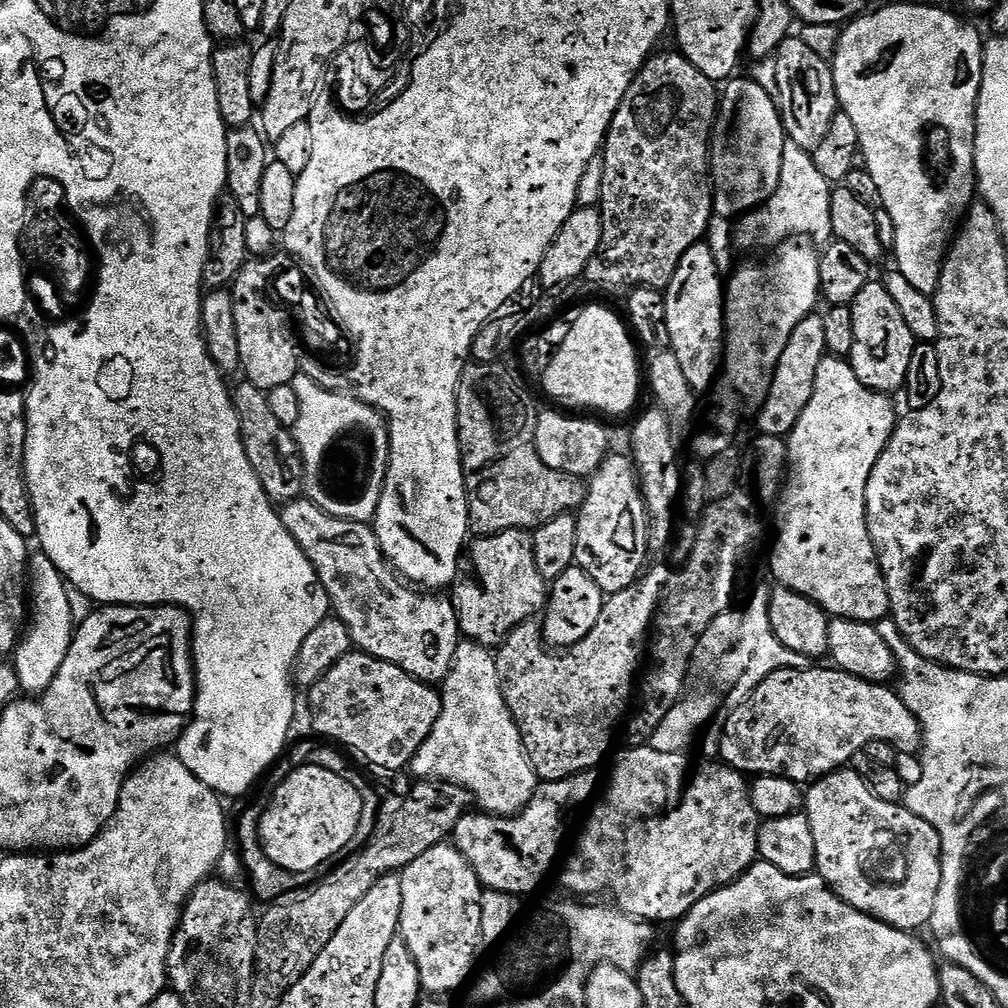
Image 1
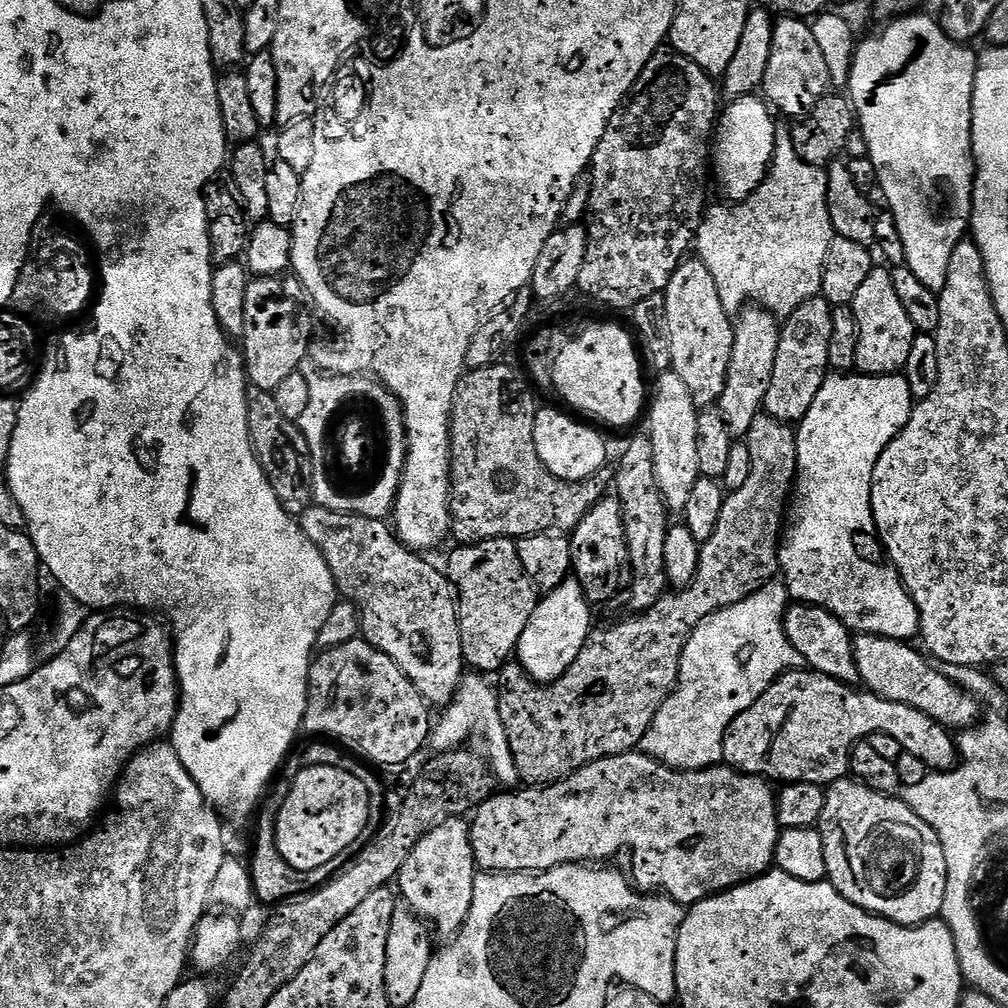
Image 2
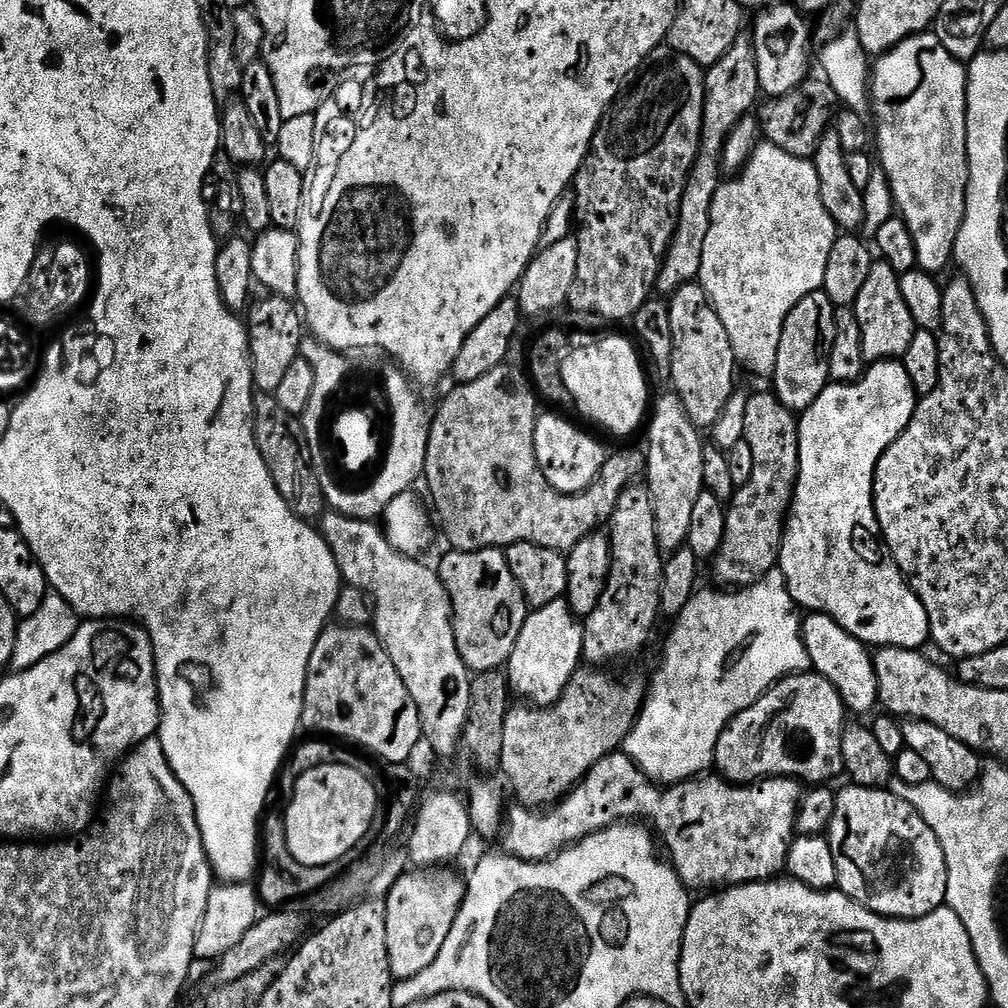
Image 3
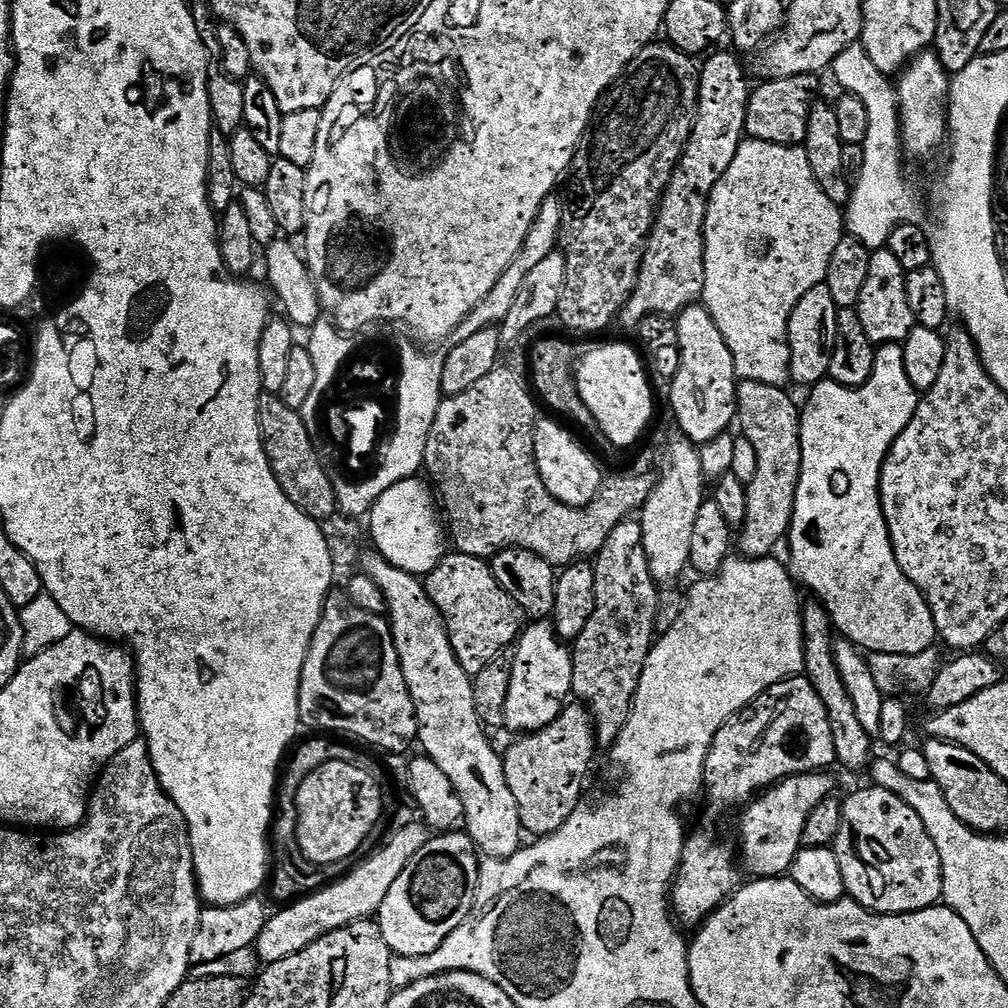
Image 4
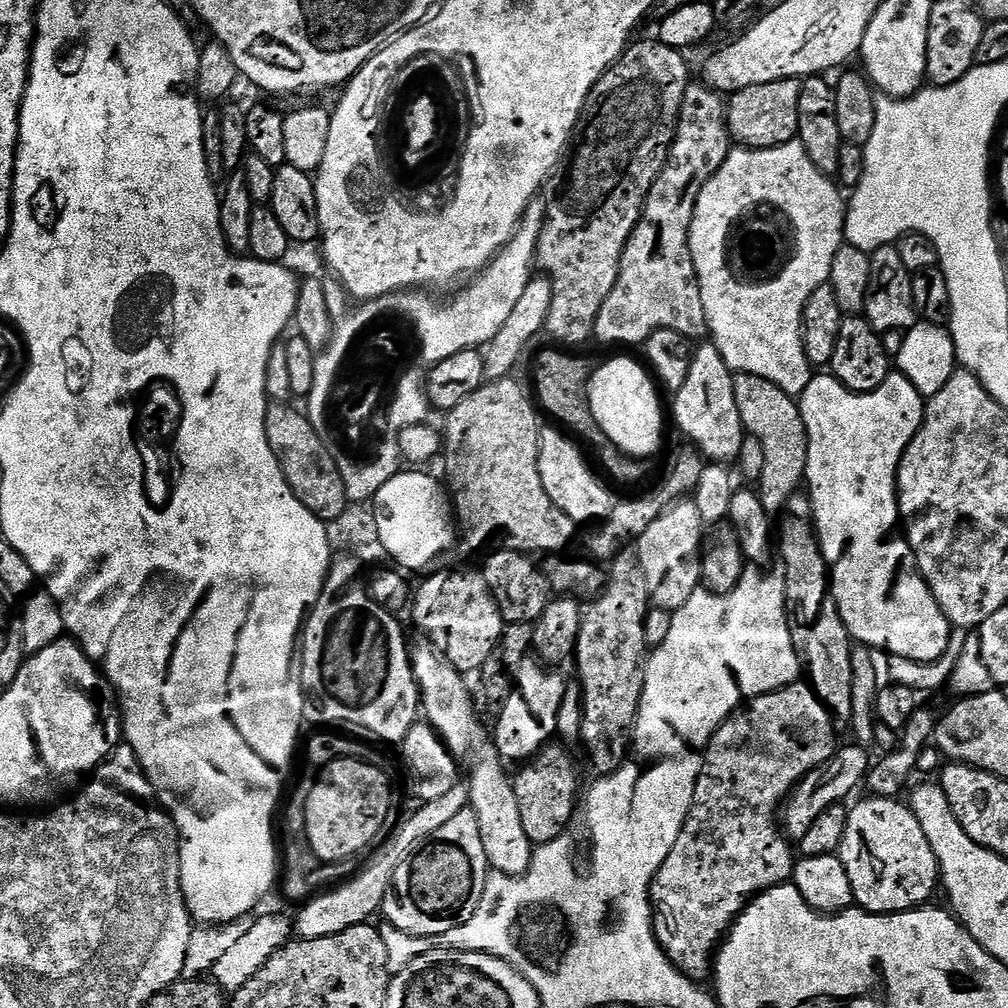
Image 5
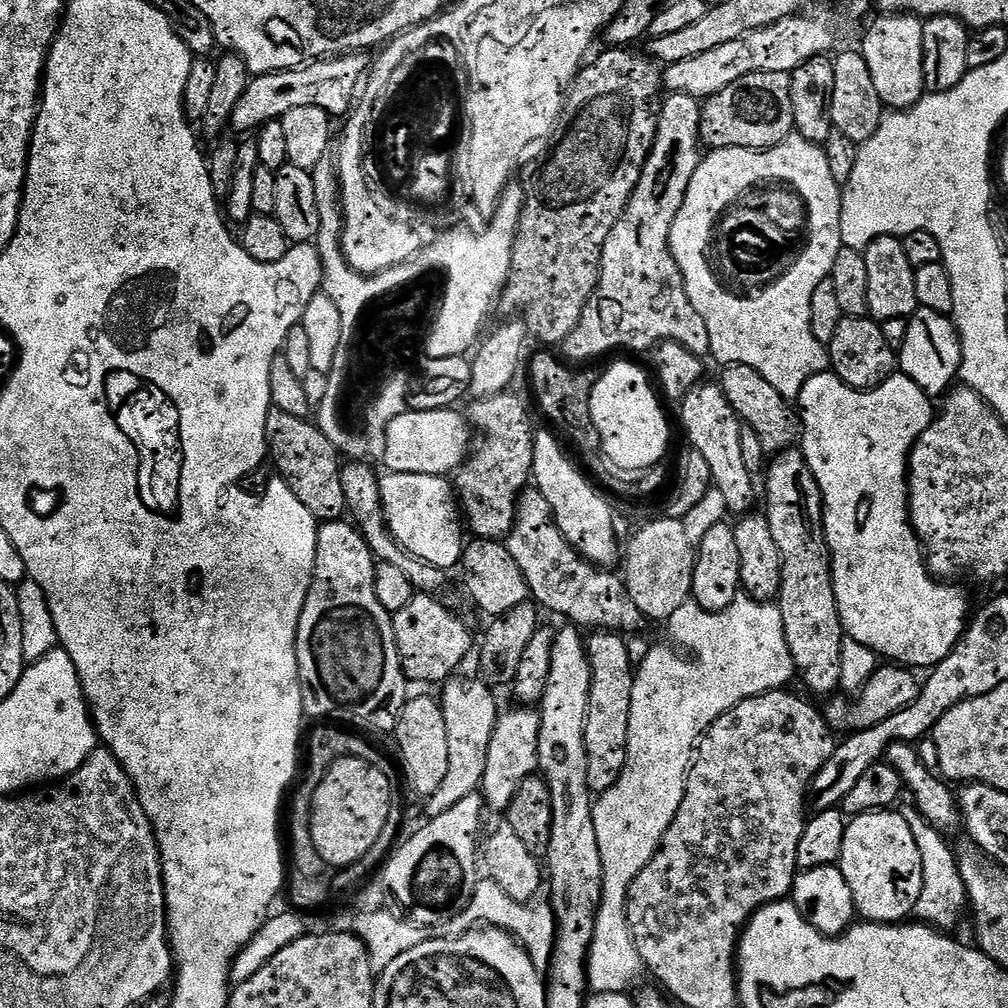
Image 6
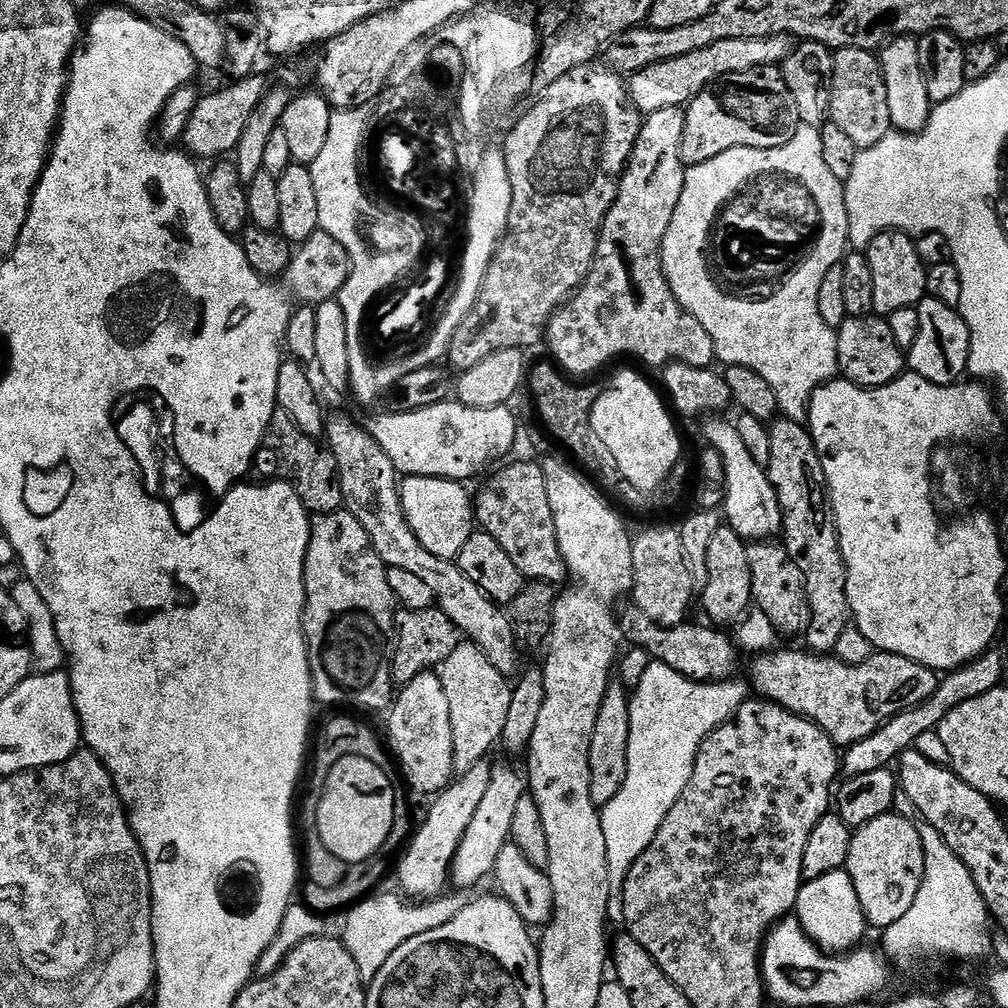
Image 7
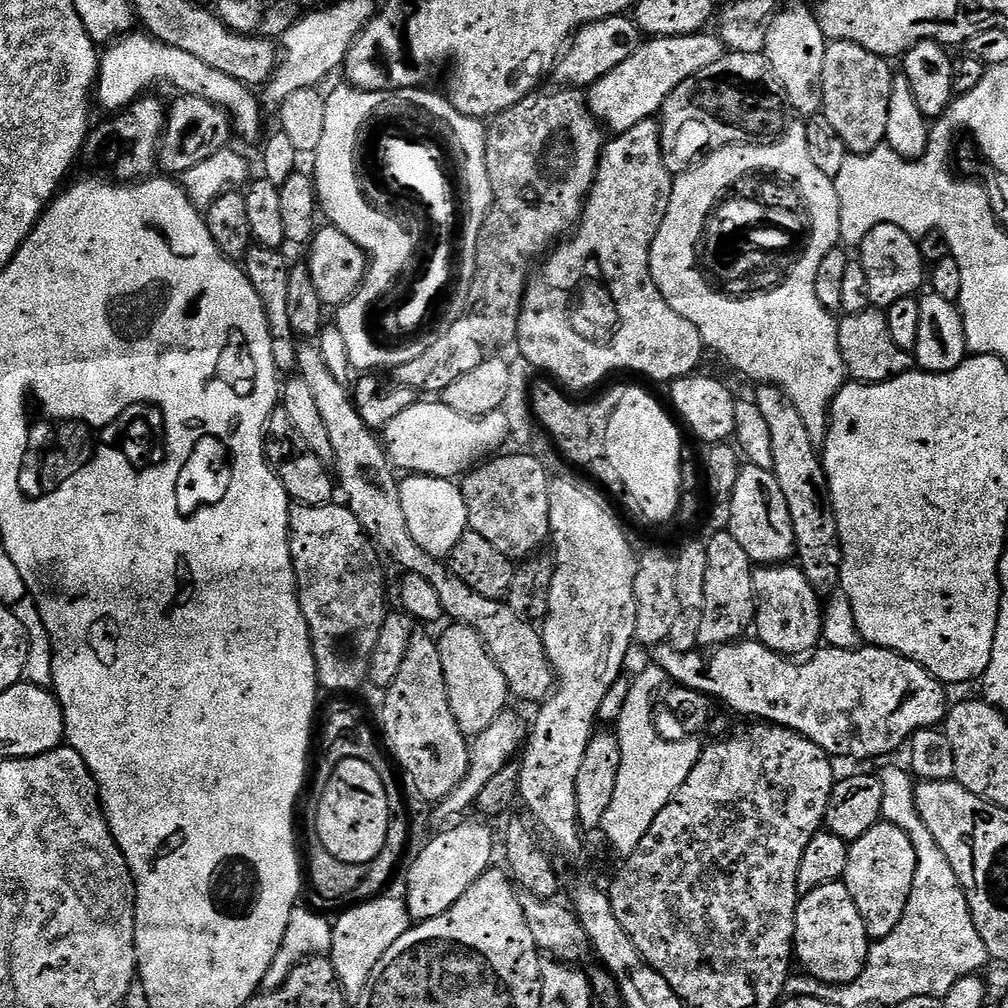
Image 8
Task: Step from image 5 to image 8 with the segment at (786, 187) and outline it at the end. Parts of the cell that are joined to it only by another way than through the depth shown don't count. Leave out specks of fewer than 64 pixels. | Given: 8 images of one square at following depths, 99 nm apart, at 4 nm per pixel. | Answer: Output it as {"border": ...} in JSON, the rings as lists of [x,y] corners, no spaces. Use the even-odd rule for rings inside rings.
{"border":[[[793,123],[787,133],[771,144],[735,144],[729,148],[719,148],[711,153],[703,162],[689,167],[688,172],[677,175],[672,182],[670,206],[666,206],[666,218],[662,218],[662,226],[652,243],[650,250],[650,270],[662,298],[686,322],[694,322],[702,334],[705,345],[712,348],[720,356],[725,356],[738,371],[752,380],[760,380],[761,385],[780,388],[792,402],[798,406],[798,414],[806,422],[806,430],[810,430],[810,438],[818,446],[823,445],[828,433],[828,417],[832,410],[832,400],[840,393],[846,383],[846,373],[842,354],[838,346],[838,320],[833,313],[824,309],[822,302],[814,294],[814,278],[818,278],[818,266],[822,266],[822,258],[830,254],[840,243],[840,207],[836,182],[833,177],[822,174],[818,166],[814,166],[814,158],[810,158],[810,150],[806,146],[806,127],[803,123]],[[747,168],[776,168],[795,176],[800,176],[804,183],[806,202],[815,219],[815,237],[810,246],[810,264],[791,265],[792,273],[777,288],[764,292],[761,296],[748,296],[745,300],[735,300],[732,296],[723,296],[715,292],[704,281],[702,273],[696,269],[696,243],[704,232],[704,223],[713,215],[712,203],[716,192],[724,188],[740,172]]]}

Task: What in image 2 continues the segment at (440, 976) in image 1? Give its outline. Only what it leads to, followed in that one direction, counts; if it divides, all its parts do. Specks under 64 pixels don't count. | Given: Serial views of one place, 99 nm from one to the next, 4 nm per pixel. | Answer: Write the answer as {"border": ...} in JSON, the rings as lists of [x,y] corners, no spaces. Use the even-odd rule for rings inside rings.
{"border":[[[460,818],[443,820],[422,837],[418,846],[410,850],[410,858],[402,862],[398,877],[399,895],[402,900],[404,895],[405,902],[409,904],[405,905],[412,915],[423,920],[437,937],[452,938],[470,914],[477,871],[469,825]]]}

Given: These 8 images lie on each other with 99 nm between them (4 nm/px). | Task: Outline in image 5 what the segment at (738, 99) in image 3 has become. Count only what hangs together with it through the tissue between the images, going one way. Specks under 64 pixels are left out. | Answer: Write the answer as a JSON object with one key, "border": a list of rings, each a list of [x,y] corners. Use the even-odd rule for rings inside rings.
{"border":[[[703,82],[685,87],[668,161],[645,198],[644,213],[626,242],[618,282],[614,282],[614,290],[598,310],[594,333],[597,341],[640,346],[659,328],[678,330],[678,334],[689,338],[708,332],[692,257],[692,219],[702,186],[726,162],[730,151],[724,100],[721,93]]]}

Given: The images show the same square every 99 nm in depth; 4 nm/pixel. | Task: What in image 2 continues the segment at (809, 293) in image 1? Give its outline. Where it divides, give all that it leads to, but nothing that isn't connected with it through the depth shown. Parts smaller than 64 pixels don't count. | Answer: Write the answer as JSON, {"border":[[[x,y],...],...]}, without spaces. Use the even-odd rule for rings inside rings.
{"border":[[[759,306],[745,307],[735,317],[730,370],[726,374],[726,386],[718,401],[726,430],[734,438],[747,437],[754,418],[761,415],[766,390],[770,390],[770,374],[774,374],[774,354],[778,354],[780,329],[777,317]]]}

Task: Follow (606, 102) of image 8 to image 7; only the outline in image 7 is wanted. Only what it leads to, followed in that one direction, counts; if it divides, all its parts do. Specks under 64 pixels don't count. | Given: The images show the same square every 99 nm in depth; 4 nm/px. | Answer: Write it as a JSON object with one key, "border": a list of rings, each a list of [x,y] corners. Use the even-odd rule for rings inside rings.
{"border":[[[787,36],[730,38],[714,42],[714,46],[706,46],[706,50],[694,50],[694,54],[686,54],[682,58],[670,58],[666,62],[646,66],[646,70],[641,72],[631,73],[627,81],[628,95],[632,97],[641,114],[687,106],[699,92],[715,85],[723,76],[742,74],[755,68],[783,65],[784,59],[793,48],[793,41]]]}

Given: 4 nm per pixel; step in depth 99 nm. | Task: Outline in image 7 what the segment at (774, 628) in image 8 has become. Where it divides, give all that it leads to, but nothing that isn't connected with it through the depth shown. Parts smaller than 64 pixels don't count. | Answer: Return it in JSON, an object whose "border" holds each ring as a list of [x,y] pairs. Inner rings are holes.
{"border":[[[752,542],[748,544],[750,558],[750,586],[752,603],[759,615],[768,620],[784,636],[796,636],[808,625],[808,603],[804,594],[802,570],[794,566],[794,558],[780,542]],[[768,619],[768,620],[767,620]]]}

